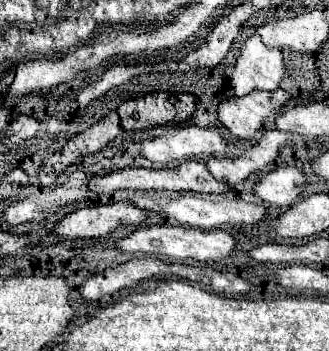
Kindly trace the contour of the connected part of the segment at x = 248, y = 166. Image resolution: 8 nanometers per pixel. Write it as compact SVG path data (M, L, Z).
M279 130L263 132L263 136L255 142L255 146L251 150L247 150L243 156L211 158L207 162L207 168L215 178L225 180L231 186L243 184L247 180L247 176L273 168L275 158L281 152L281 148L287 144L289 136L291 134L279 132Z

